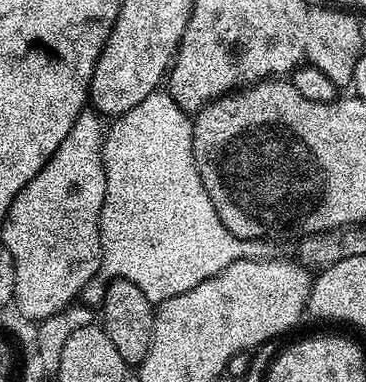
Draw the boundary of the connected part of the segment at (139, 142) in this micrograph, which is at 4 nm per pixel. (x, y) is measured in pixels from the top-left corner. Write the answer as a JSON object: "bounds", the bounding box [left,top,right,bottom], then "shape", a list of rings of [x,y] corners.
{"bounds":[101,88,272,304],"shape":[[[160,88],[153,91],[137,108],[129,108],[129,112],[120,114],[106,127],[103,140],[103,163],[105,164],[105,180],[107,181],[107,191],[105,192],[105,204],[101,208],[101,252],[103,253],[103,265],[101,274],[104,279],[114,280],[124,278],[129,280],[129,284],[137,284],[141,292],[152,304],[158,304],[177,296],[181,292],[189,292],[189,288],[197,288],[205,280],[217,276],[229,264],[237,260],[261,260],[262,258],[272,257],[270,241],[261,238],[238,238],[221,224],[221,216],[217,216],[217,208],[213,208],[213,200],[209,200],[209,192],[205,192],[205,184],[201,184],[201,172],[197,172],[197,164],[193,152],[189,149],[189,114],[182,110],[173,100],[173,96],[166,89]]]}

